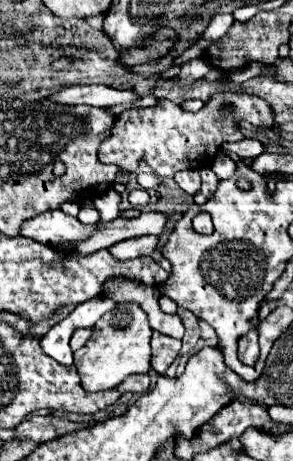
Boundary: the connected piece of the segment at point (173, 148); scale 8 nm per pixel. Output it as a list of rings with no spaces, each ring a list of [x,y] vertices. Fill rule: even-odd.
[[[215,93],[199,113],[183,113],[177,103],[169,99],[157,99],[157,105],[145,109],[127,109],[117,115],[117,125],[113,133],[99,147],[99,161],[119,165],[121,170],[133,173],[141,159],[163,179],[173,177],[183,169],[205,169],[213,163],[215,151],[223,141],[243,141],[239,123],[247,121],[253,127],[273,127],[275,111],[273,107],[247,93]],[[227,103],[233,107],[231,117],[219,115],[219,107]]]

